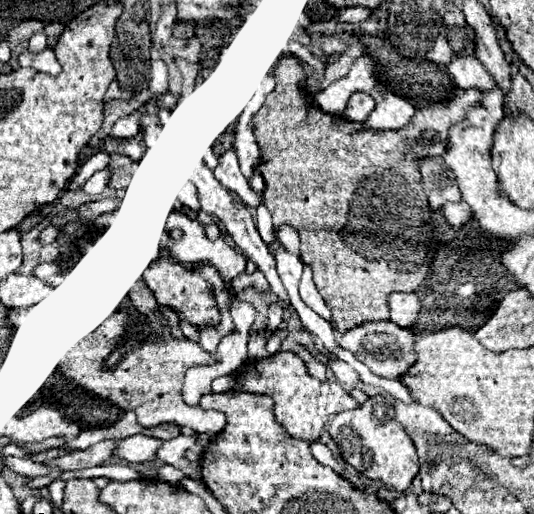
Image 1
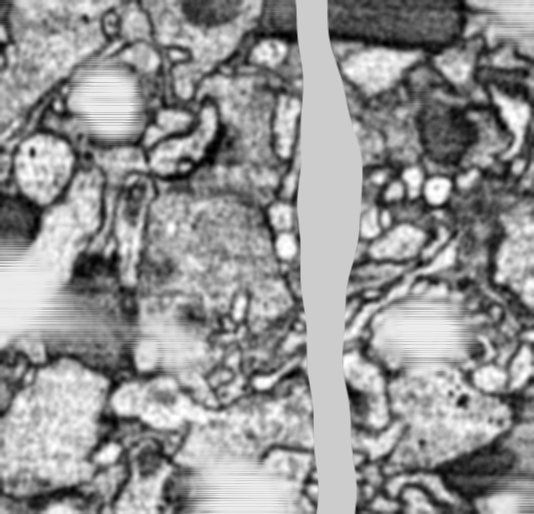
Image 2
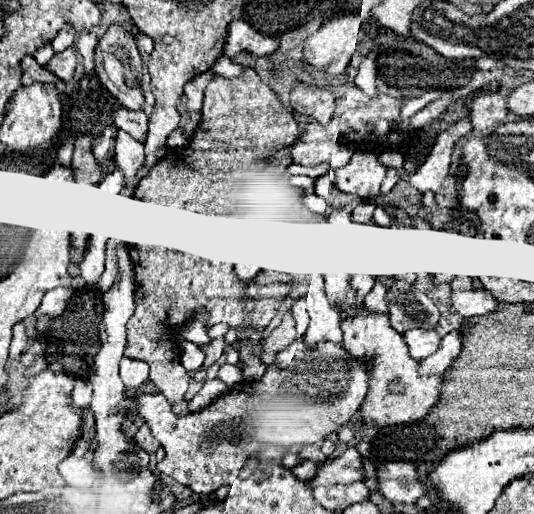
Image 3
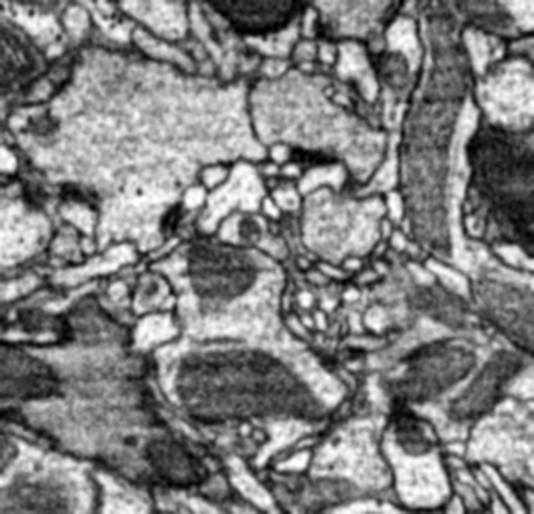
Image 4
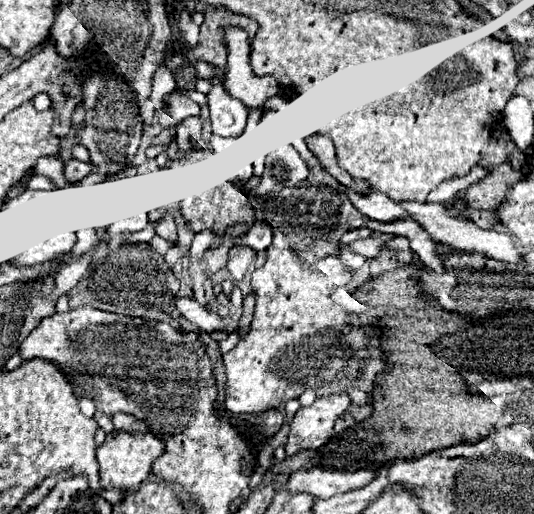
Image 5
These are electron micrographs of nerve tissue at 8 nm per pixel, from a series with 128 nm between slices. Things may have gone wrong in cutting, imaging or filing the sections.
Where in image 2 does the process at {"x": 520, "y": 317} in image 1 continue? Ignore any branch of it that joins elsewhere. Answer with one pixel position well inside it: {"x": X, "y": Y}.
{"x": 32, "y": 343}

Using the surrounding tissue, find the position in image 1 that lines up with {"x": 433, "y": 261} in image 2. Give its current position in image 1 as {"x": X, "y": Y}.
{"x": 126, "y": 172}

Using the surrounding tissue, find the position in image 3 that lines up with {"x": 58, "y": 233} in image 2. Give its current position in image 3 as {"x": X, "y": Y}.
{"x": 43, "y": 251}

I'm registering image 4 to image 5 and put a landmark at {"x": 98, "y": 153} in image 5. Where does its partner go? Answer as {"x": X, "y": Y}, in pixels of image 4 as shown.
{"x": 441, "y": 212}

